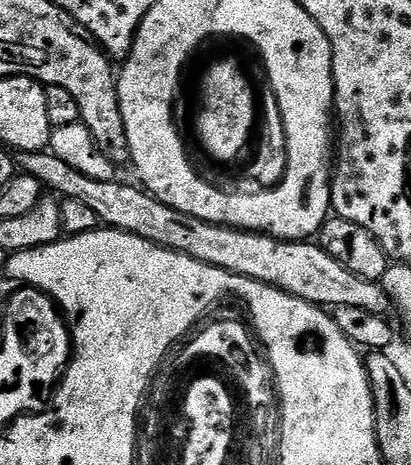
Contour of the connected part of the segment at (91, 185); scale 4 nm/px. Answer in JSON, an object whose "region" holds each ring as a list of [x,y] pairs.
{"region":[[[50,151],[20,153],[18,165],[23,172],[34,175],[45,190],[61,198],[79,199],[83,205],[89,206],[109,229],[133,233],[138,235],[138,239],[146,239],[163,249],[210,263],[210,267],[222,267],[222,271],[233,277],[254,279],[258,283],[278,287],[298,299],[306,299],[306,303],[311,305],[332,311],[338,307],[362,307],[362,311],[370,311],[379,317],[389,312],[390,302],[379,281],[367,281],[354,275],[354,271],[338,263],[338,259],[330,256],[319,243],[308,239],[280,241],[269,233],[250,233],[247,229],[232,229],[229,225],[194,219],[194,215],[186,215],[162,203],[139,184],[123,185],[120,179],[90,179],[88,175],[74,171],[70,163],[62,163],[62,159]]]}

